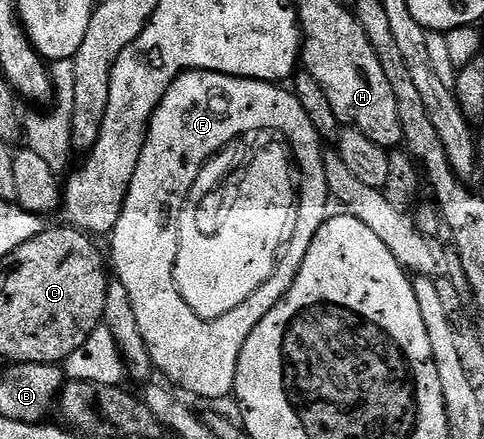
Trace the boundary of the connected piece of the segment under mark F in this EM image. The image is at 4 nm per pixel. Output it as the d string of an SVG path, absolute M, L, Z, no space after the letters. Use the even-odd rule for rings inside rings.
M183 73L152 112L124 210L110 234L110 265L115 280L120 281L130 295L134 319L138 319L138 331L142 331L153 366L159 372L161 369L177 390L185 389L208 401L216 401L227 393L229 396L235 390L238 355L242 355L250 331L254 331L254 327L278 307L286 291L290 291L302 267L302 259L306 259L306 251L310 251L310 243L314 243L314 235L318 235L330 216L328 205L331 206L332 200L326 182L325 146L295 92L284 88L288 87L271 81L228 77L225 73ZM258 131L281 133L285 137L281 138L290 146L295 168L299 176L302 175L295 222L274 267L274 275L270 275L246 303L234 307L234 311L217 321L207 321L190 311L174 283L182 207L206 162L224 146Z

